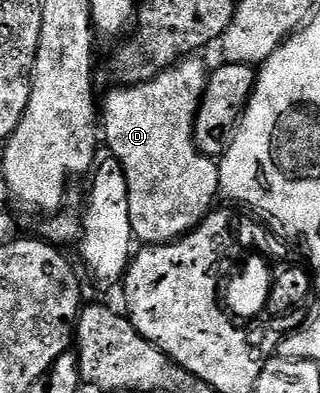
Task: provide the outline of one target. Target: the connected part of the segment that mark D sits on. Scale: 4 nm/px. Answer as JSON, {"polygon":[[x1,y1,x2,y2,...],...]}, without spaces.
{"polygon":[[192,55,187,59,181,59,174,65,162,70,156,77,152,77,149,81,143,81,140,85,126,85,123,87,115,87,108,93,108,98,102,101,102,141,108,144,107,152,115,157,121,164,122,171,125,173,126,186,129,187,129,209,130,209,130,227,132,228,133,238,137,242,144,245,165,245,167,241,177,241,179,237,185,237,187,233,198,228,205,217,212,212,215,197,221,196,220,192,220,167,213,158,207,157,205,153,201,153,196,146,196,112,200,109,200,100,204,97,204,87,206,84,206,68,199,61,199,56]]}

